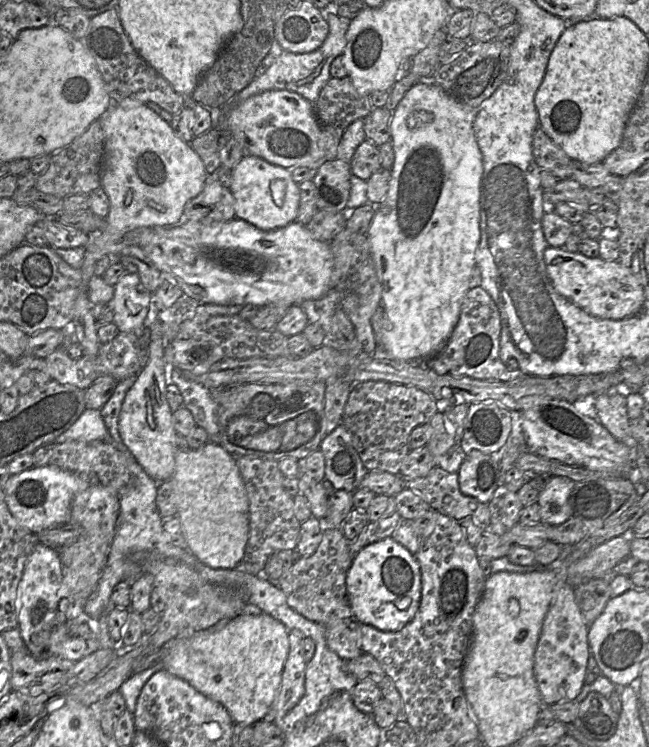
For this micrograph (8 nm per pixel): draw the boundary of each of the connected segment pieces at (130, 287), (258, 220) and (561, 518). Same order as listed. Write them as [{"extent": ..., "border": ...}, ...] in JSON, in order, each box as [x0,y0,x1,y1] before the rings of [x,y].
[{"extent":[108,271,151,332],"border":[[[127,271],[113,287],[114,296],[108,303],[108,308],[111,308],[114,313],[113,323],[120,332],[140,332],[145,328],[145,320],[151,301],[151,292],[143,286],[137,273],[129,273]]]},{"extent":[229,154,300,231],"border":[[[245,154],[232,169],[229,188],[234,197],[236,219],[244,220],[260,230],[270,231],[294,222],[297,216],[300,192],[290,170],[266,160]]]},{"extent":[536,476,575,526],"border":[[[564,476],[546,478],[536,502],[540,506],[541,522],[558,526],[570,518],[570,494],[575,486],[573,480]]]}]

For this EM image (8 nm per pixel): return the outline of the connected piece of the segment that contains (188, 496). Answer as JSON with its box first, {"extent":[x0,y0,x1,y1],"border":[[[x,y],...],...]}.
{"extent":[172,442,249,569],"border":[[[208,442],[198,449],[180,449],[175,456],[172,478],[177,513],[187,549],[212,569],[233,569],[242,561],[249,536],[249,504],[235,458],[217,443]]]}

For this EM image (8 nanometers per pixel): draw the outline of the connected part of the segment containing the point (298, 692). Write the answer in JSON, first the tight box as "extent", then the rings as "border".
{"extent":[264,630,305,721],"border":[[[289,630],[289,653],[282,671],[281,684],[264,721],[273,721],[293,709],[305,693],[304,634]]]}

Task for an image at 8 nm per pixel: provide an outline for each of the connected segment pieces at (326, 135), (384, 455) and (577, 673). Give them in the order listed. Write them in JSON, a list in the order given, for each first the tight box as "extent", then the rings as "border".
[{"extent":[314,77,373,160],"border":[[[331,77],[314,103],[315,114],[320,126],[319,148],[326,160],[337,159],[338,146],[346,128],[357,119],[364,119],[373,109],[369,94],[360,93],[351,79]]]},{"extent":[341,380,436,474],"border":[[[369,380],[352,388],[341,424],[350,434],[352,444],[368,471],[400,474],[401,464],[410,452],[411,431],[428,423],[436,412],[436,400],[424,390],[383,380]]]},{"extent":[534,582,590,705],"border":[[[563,582],[545,616],[534,655],[534,675],[544,705],[575,700],[580,693],[590,657],[588,629],[576,602],[574,588]]]}]

